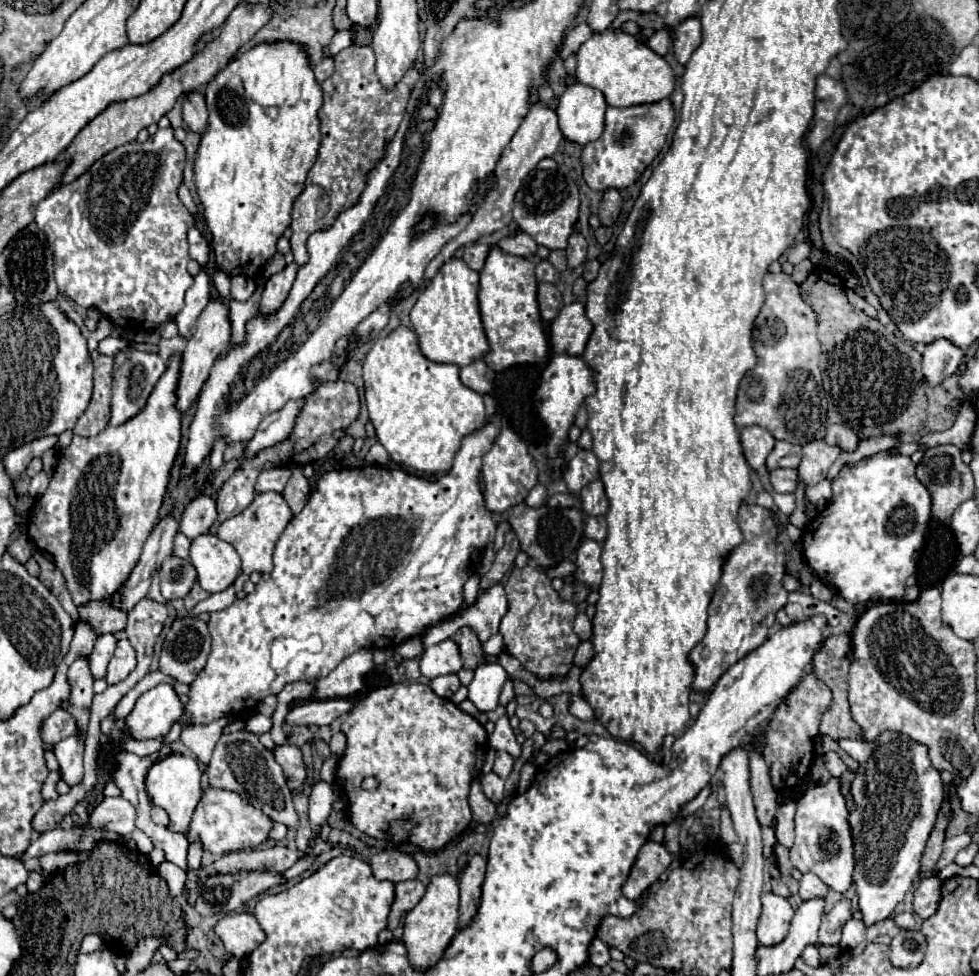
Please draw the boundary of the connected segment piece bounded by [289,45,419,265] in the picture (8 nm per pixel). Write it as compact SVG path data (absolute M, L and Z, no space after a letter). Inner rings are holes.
M351 45L347 49L343 49L341 53L335 55L335 73L323 81L323 105L319 109L319 119L321 119L321 141L319 141L319 151L317 151L317 159L315 165L311 167L311 171L307 173L307 181L305 181L305 189L301 191L301 195L295 199L293 203L293 211L291 211L291 249L295 255L295 263L303 265L307 263L307 239L311 233L319 231L319 229L327 229L335 217L349 209L351 205L357 203L363 187L365 187L365 175L375 167L375 163L383 157L387 141L395 135L405 107L407 107L407 99L411 93L413 83L419 79L419 71L417 69L409 69L403 75L403 81L399 81L399 85L395 85L393 91L383 89L381 81L375 75L375 53L371 47L361 47L361 45Z

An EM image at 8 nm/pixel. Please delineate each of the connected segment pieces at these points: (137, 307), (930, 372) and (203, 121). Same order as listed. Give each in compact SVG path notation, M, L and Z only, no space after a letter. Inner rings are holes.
M173 127L159 129L145 143L127 143L91 165L79 179L49 193L35 213L35 223L47 235L53 251L53 269L59 291L79 307L95 307L111 323L129 331L147 331L173 319L183 309L185 291L193 285L187 271L189 245L187 231L193 227L193 215L179 201L177 189L183 183L185 147L175 139ZM77 191L83 201L79 211L71 211L69 199Z
M939 339L923 347L923 377L925 383L931 387L951 377L961 363L963 363L963 349L955 347L947 339Z
M191 91L183 97L183 121L195 133L203 133L207 127L207 105L199 91Z

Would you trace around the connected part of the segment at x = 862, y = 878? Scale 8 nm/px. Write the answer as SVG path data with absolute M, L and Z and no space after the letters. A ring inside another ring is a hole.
M881 733L875 741L863 739L841 739L839 745L859 761L859 771L853 779L853 799L855 809L849 813L849 825L855 841L855 887L859 893L859 909L861 921L865 927L871 927L889 915L897 903L903 901L905 893L911 889L913 879L919 877L919 861L921 853L927 845L929 833L933 831L937 813L943 803L943 783L939 771L931 765L927 747L911 737L903 737L903 733Z

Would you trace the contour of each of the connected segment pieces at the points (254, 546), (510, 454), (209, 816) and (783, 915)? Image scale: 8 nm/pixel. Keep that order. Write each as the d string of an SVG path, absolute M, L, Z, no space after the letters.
M267 491L267 493L259 493L243 513L223 521L217 527L217 535L237 549L237 553L241 557L243 573L247 573L247 575L253 571L269 573L273 569L275 543L277 543L279 535L283 533L283 529L287 527L287 523L291 521L291 517L293 517L293 513L291 513L287 501L283 499L283 495L275 493L275 491Z
M503 427L489 453L483 455L483 481L485 481L485 505L489 511L503 513L505 509L521 503L529 491L537 485L537 467L527 451L527 445L509 427Z
M207 787L207 791L199 799L199 805L193 813L185 837L189 839L189 843L199 841L203 851L219 855L219 853L229 853L239 849L253 849L265 843L269 839L269 831L273 825L275 821L271 821L271 817L267 817L261 809L255 809L249 801L243 801L239 793Z
M763 893L761 895L763 911L757 923L757 941L759 945L777 945L787 937L789 923L793 919L793 907L785 897L779 897L775 893Z

